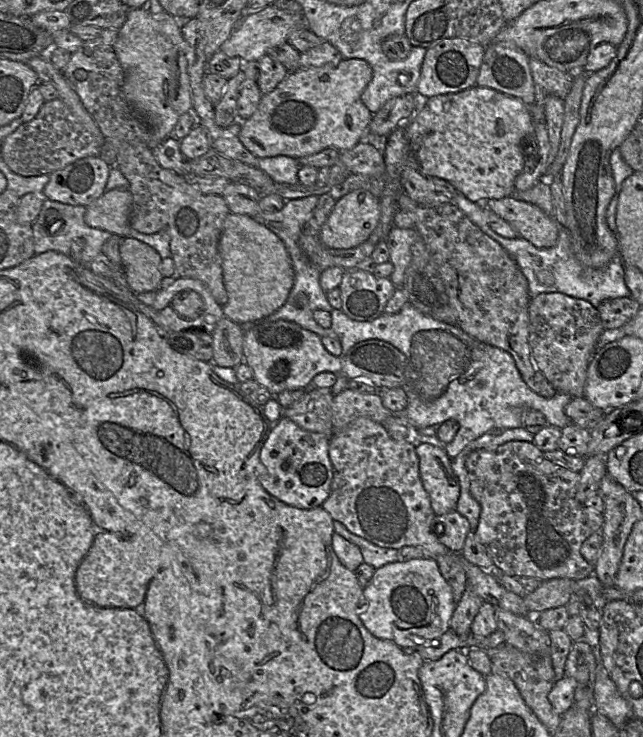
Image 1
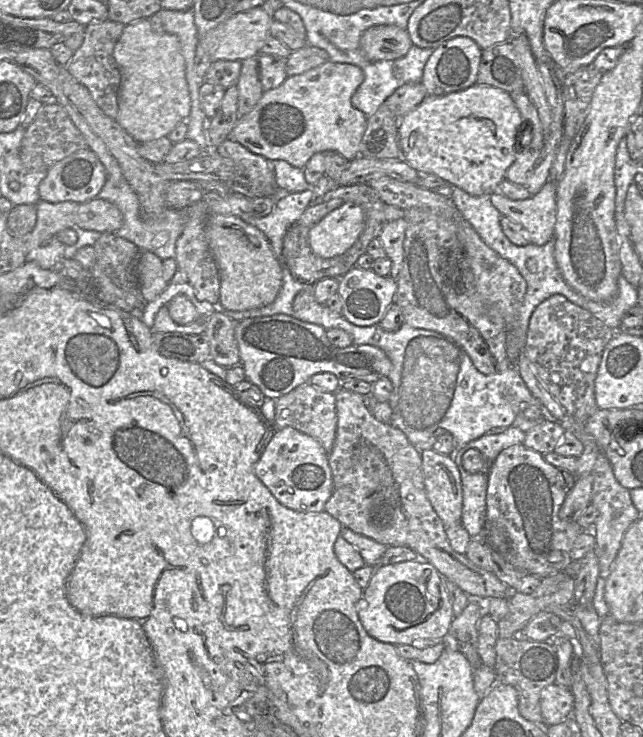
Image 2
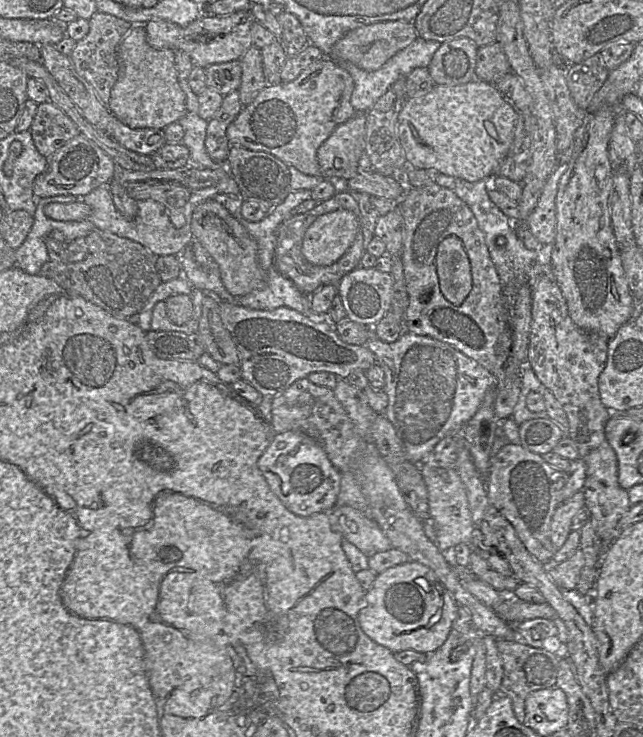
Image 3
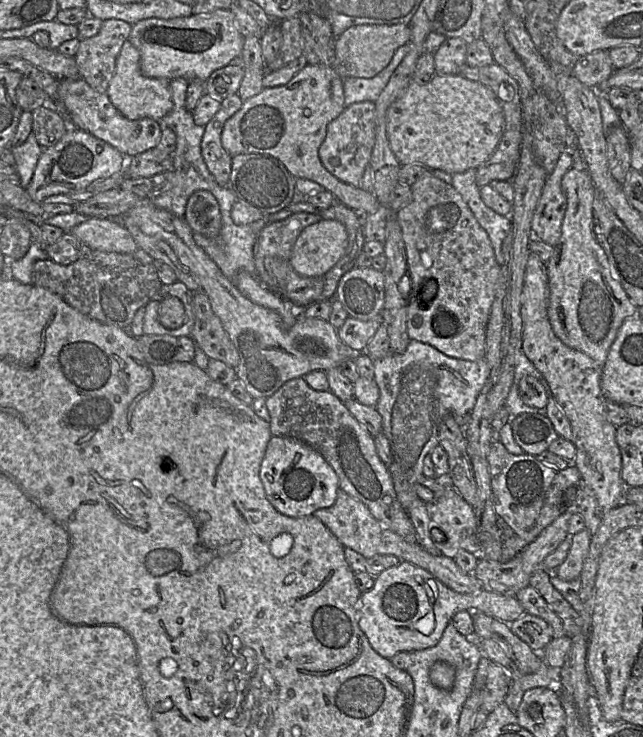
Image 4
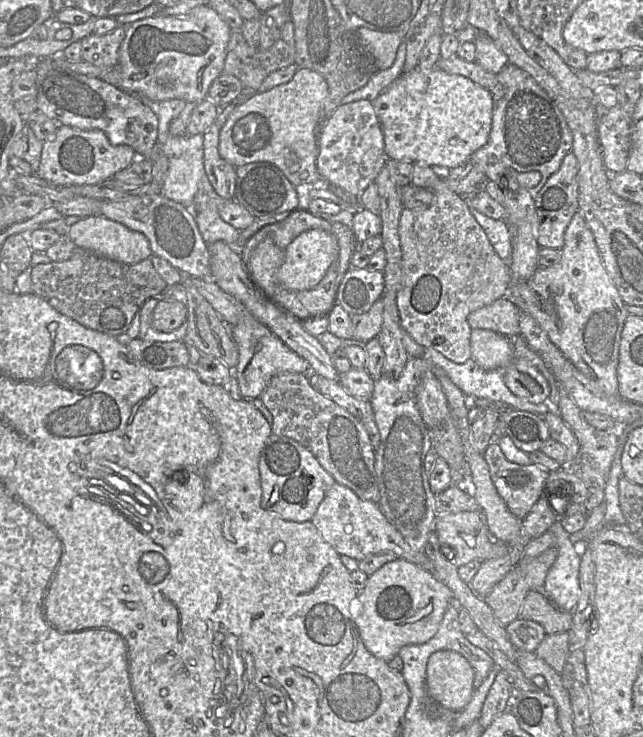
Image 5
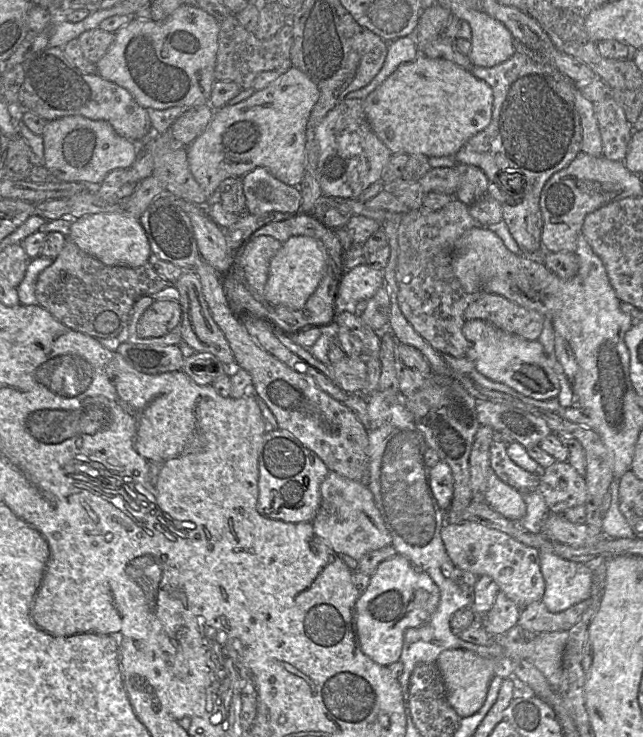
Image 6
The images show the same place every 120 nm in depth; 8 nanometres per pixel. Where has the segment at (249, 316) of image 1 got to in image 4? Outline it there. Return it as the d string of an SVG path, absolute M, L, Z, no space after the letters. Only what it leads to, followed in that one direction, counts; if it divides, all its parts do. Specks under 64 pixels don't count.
M198 190L191 195L184 218L194 232L208 238L216 237L221 230L220 206L208 190Z

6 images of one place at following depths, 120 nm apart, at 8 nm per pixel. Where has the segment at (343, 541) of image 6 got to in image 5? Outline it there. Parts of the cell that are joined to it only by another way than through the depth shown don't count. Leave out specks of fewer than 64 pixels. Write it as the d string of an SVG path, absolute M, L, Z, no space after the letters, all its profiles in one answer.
M335 482L325 493L324 499L317 508L311 519L323 539L328 542L339 555L347 555L360 561L369 555L378 553L394 553L429 572L434 573L433 564L425 555L424 551L414 551L401 533L385 518L378 504L360 499L350 488Z

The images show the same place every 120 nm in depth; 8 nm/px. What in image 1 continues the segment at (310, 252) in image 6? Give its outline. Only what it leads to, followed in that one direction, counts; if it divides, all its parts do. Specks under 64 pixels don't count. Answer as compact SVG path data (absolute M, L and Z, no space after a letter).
M354 190L336 201L322 225L320 240L333 249L357 247L369 238L379 219L379 199L366 190Z

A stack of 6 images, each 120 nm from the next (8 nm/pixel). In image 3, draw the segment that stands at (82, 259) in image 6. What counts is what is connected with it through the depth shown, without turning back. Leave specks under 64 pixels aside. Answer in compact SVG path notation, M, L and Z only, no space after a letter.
M94 229L85 237L88 253L78 263L48 261L39 275L53 280L67 292L79 295L118 319L139 314L162 283L156 269L157 257L144 246L110 232Z

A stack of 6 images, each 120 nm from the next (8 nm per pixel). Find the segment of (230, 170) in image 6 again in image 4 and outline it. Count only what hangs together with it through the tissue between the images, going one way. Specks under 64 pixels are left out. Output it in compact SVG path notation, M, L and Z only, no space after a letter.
M307 64L286 85L264 88L259 94L243 102L242 107L225 124L221 135L224 149L231 155L266 154L281 161L294 178L308 179L320 184L331 192L336 201L346 205L359 214L376 212L381 204L374 193L367 192L339 180L322 164L319 147L324 141L328 124L345 109L342 77L332 68L324 65Z

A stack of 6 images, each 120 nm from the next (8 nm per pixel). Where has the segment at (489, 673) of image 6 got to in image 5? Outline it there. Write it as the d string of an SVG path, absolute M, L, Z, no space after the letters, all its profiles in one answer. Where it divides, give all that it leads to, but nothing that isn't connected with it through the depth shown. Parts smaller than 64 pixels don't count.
M458 652L433 653L426 666L427 692L436 704L453 712L462 711L474 693L474 670Z

